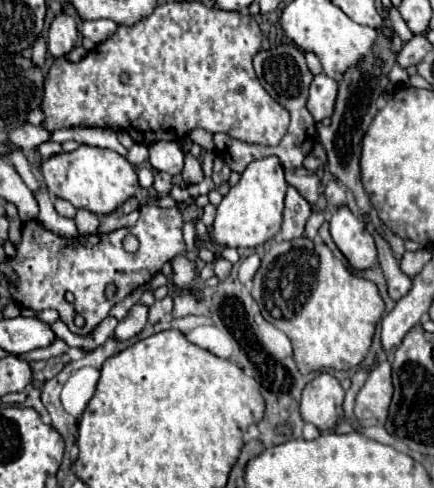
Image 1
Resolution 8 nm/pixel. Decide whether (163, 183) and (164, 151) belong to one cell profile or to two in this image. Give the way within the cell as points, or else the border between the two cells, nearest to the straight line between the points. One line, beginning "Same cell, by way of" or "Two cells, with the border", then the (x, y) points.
Two cells, with the border (154, 171), (166, 172), (168, 175), (171, 175), (172, 177)

